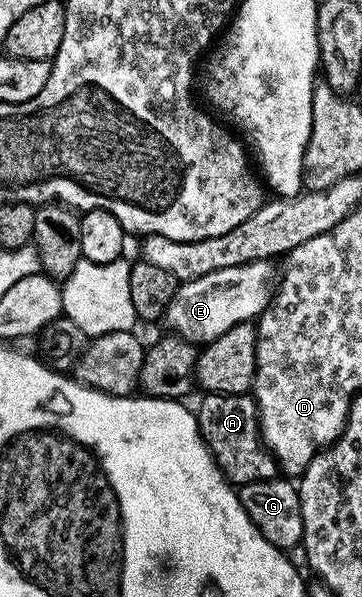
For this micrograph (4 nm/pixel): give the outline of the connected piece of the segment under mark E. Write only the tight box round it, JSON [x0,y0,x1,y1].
[164,261,272,347]

